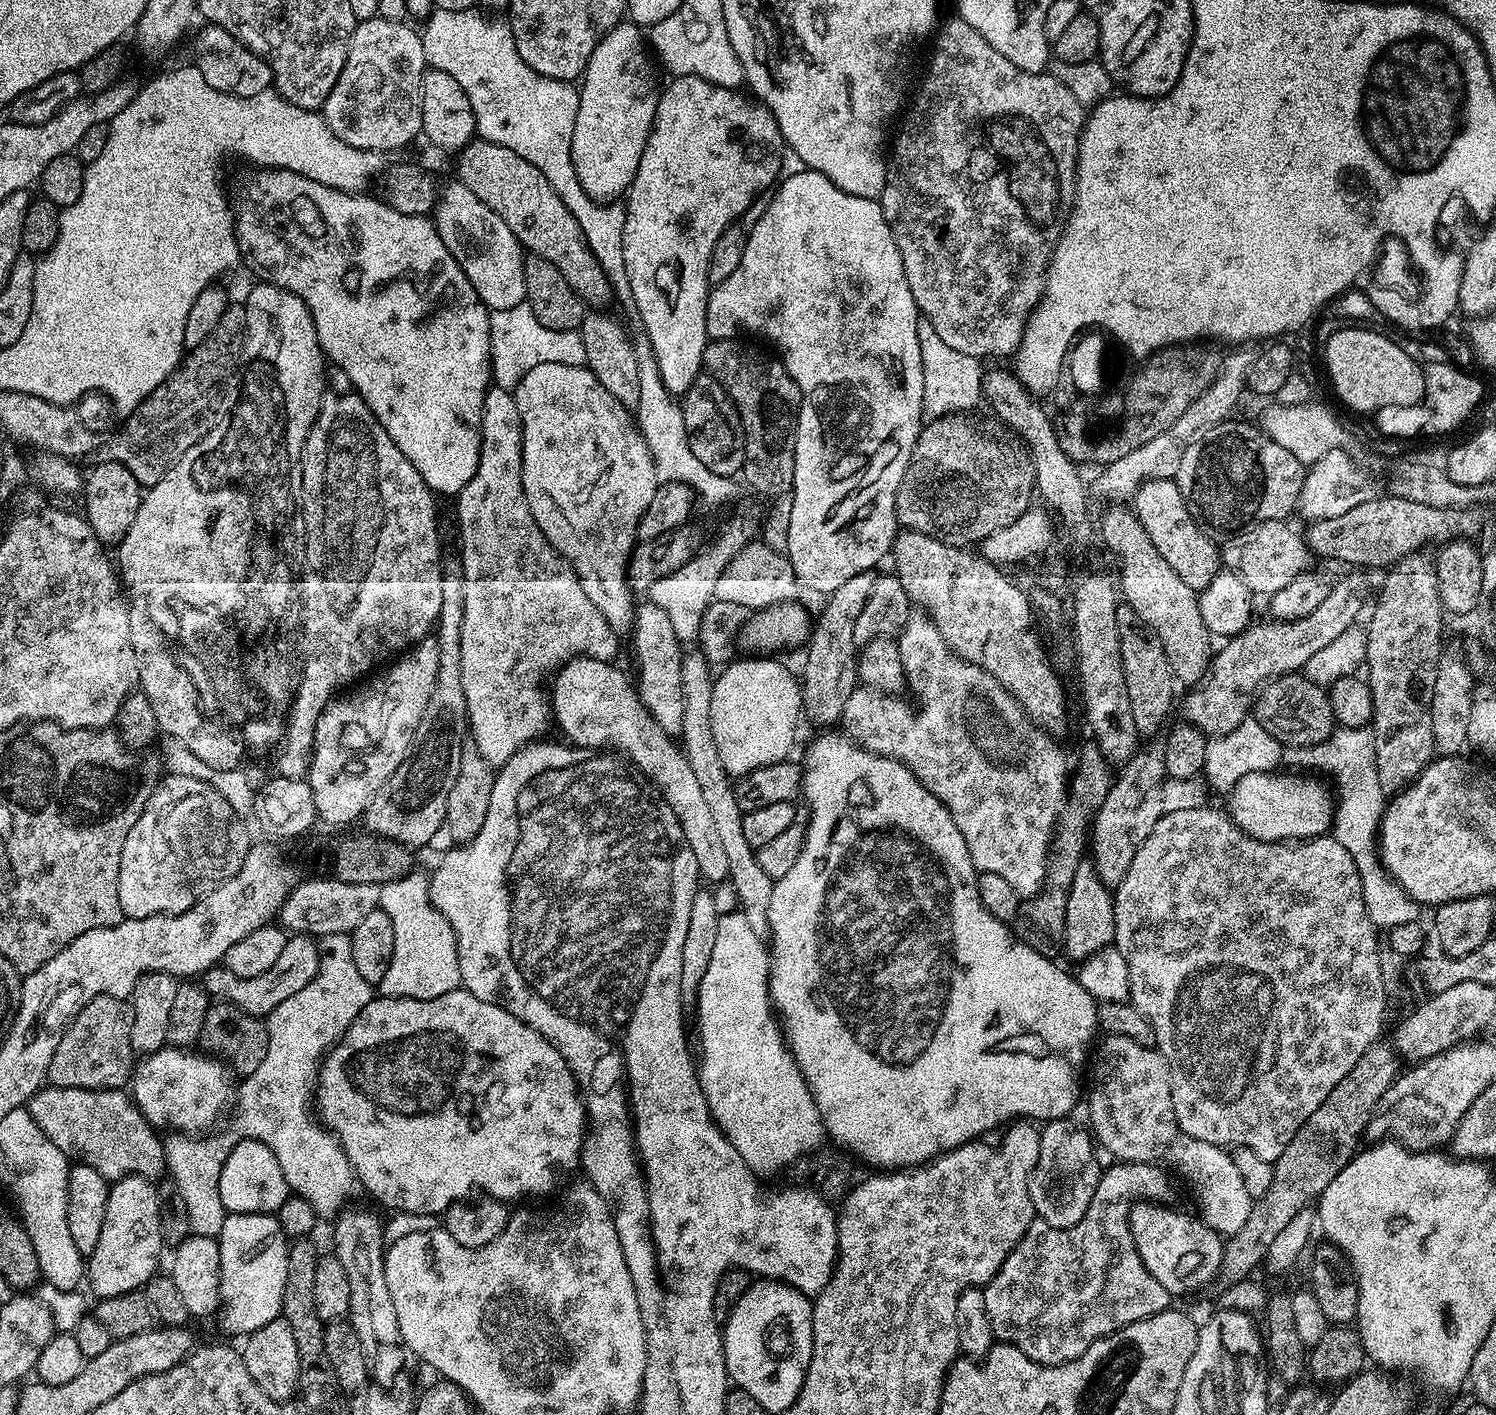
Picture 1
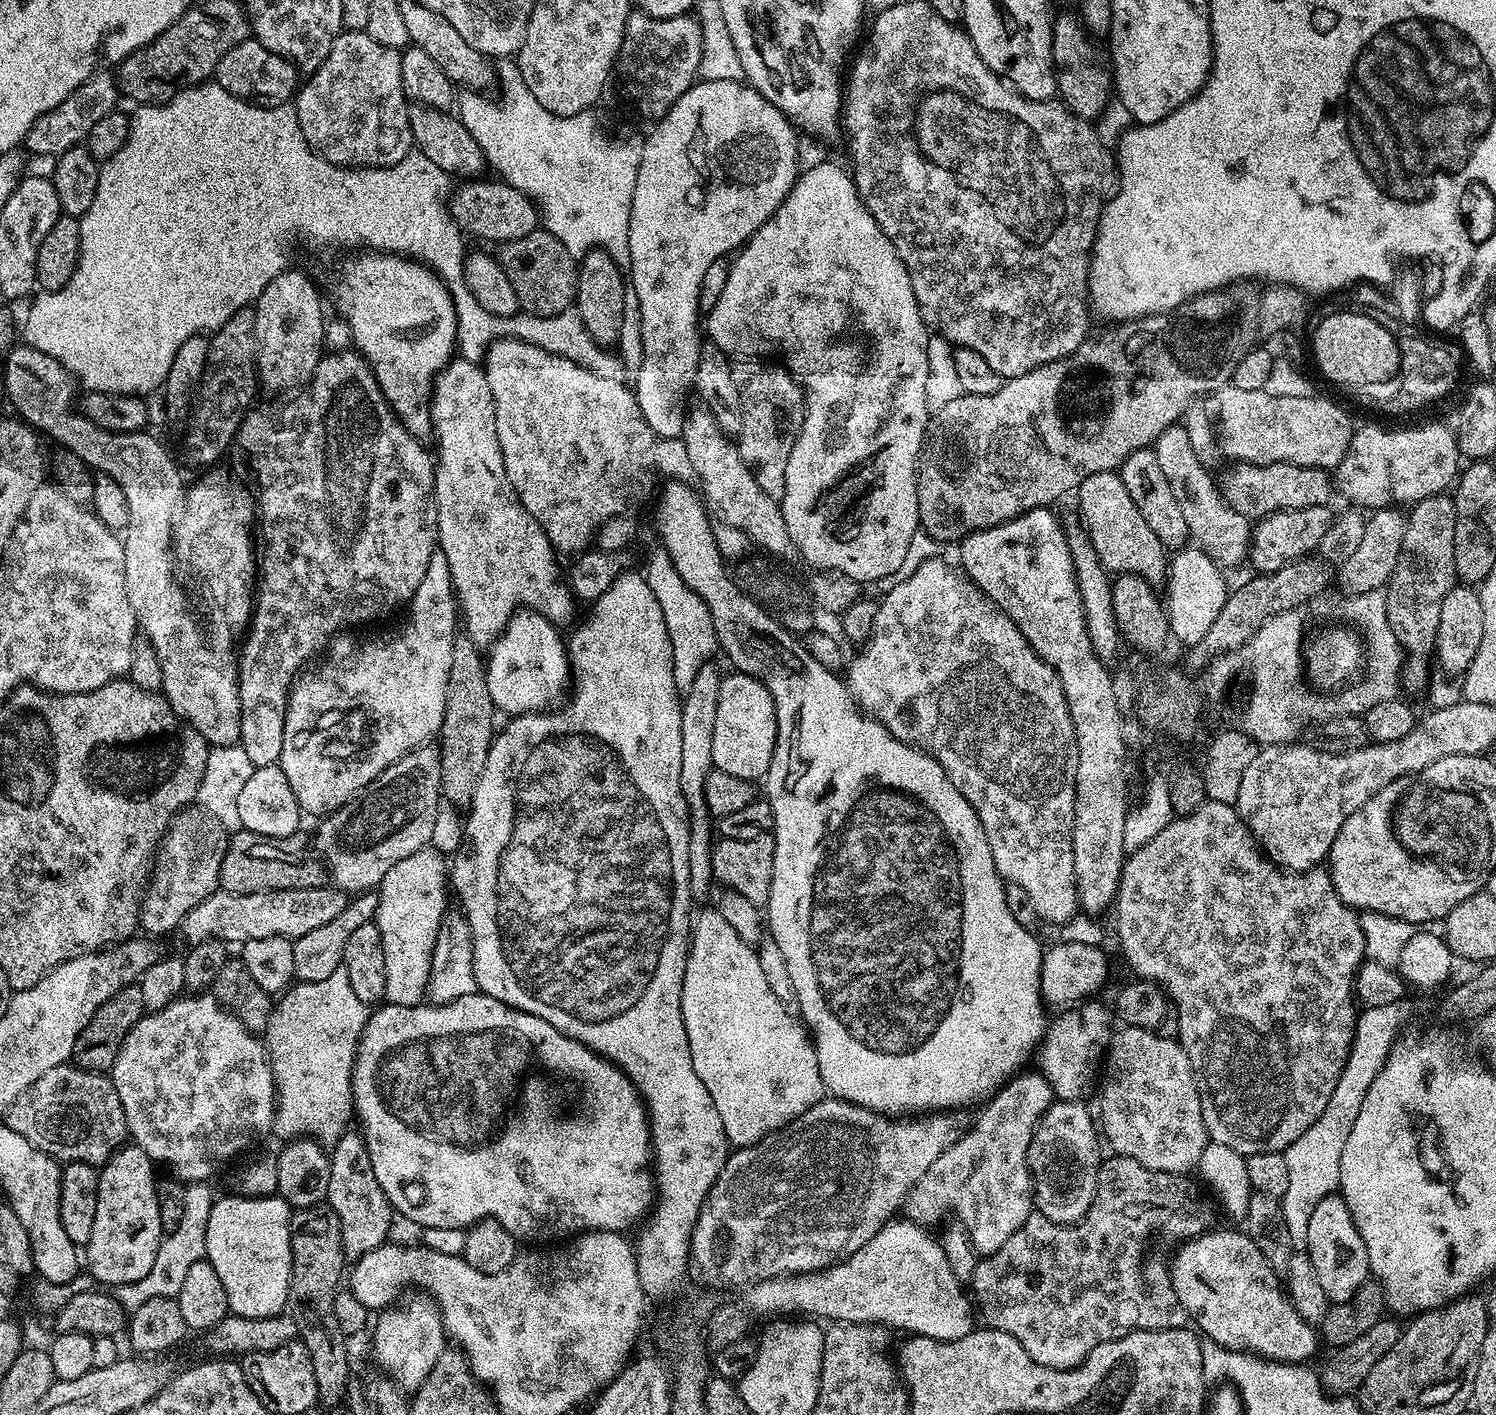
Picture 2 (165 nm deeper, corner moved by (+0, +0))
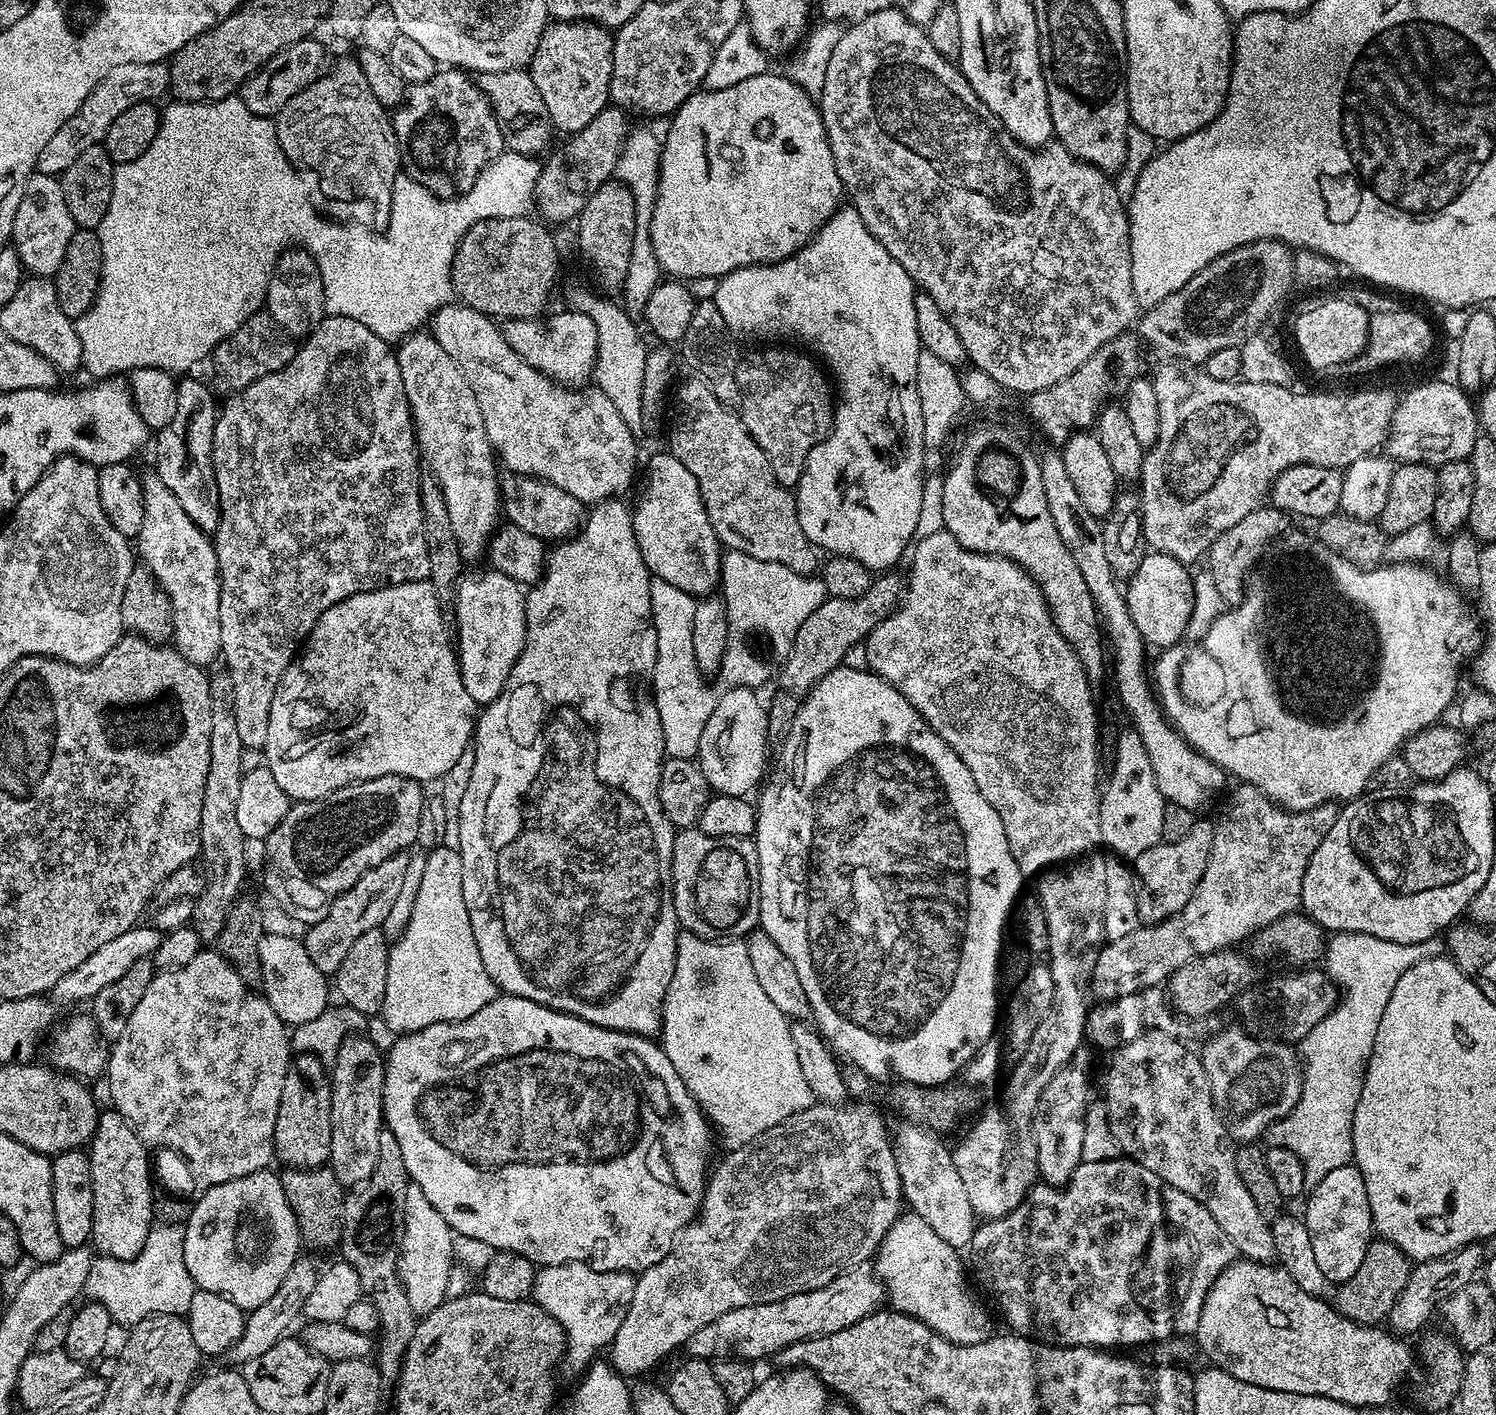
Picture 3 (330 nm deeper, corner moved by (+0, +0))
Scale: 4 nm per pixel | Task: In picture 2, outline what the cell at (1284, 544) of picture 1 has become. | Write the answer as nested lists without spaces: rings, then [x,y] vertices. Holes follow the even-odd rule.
[[[1171,424],[1159,433],[1153,445],[1153,451],[1158,458],[1158,466],[1178,500],[1189,537],[1219,565],[1234,566],[1247,559],[1250,552],[1252,522],[1240,511],[1230,507],[1218,489],[1215,479],[1207,473],[1207,467],[1197,458],[1190,444],[1189,435],[1183,425]]]

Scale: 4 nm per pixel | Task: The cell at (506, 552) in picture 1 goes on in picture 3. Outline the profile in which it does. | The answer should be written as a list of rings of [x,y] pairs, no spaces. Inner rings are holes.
[[[417,331],[399,341],[395,353],[402,386],[412,408],[418,450],[427,471],[442,490],[454,538],[458,538],[465,561],[472,562],[479,556],[481,559],[492,533],[501,523],[502,501],[500,480],[496,476],[498,457],[486,434],[478,398],[454,358],[427,331]]]

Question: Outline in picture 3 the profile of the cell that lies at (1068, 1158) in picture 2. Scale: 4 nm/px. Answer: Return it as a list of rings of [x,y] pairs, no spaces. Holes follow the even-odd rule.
[[[1077,1066],[1058,1070],[1042,1090],[1036,1113],[1032,1115],[1032,1137],[1036,1147],[1036,1171],[1045,1184],[1063,1186],[1082,1163],[1082,1136],[1084,1119],[1090,1103],[1088,1076]]]

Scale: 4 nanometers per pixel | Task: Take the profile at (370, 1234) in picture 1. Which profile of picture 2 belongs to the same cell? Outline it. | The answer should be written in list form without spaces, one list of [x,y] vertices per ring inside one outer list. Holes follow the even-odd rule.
[[[347,1130],[330,1148],[330,1190],[327,1207],[338,1214],[342,1230],[342,1246],[345,1257],[355,1262],[370,1250],[381,1248],[389,1239],[388,1231],[392,1228],[394,1209],[388,1203],[378,1178],[374,1178],[374,1166],[370,1166],[370,1150],[366,1150],[363,1135],[356,1130]]]

